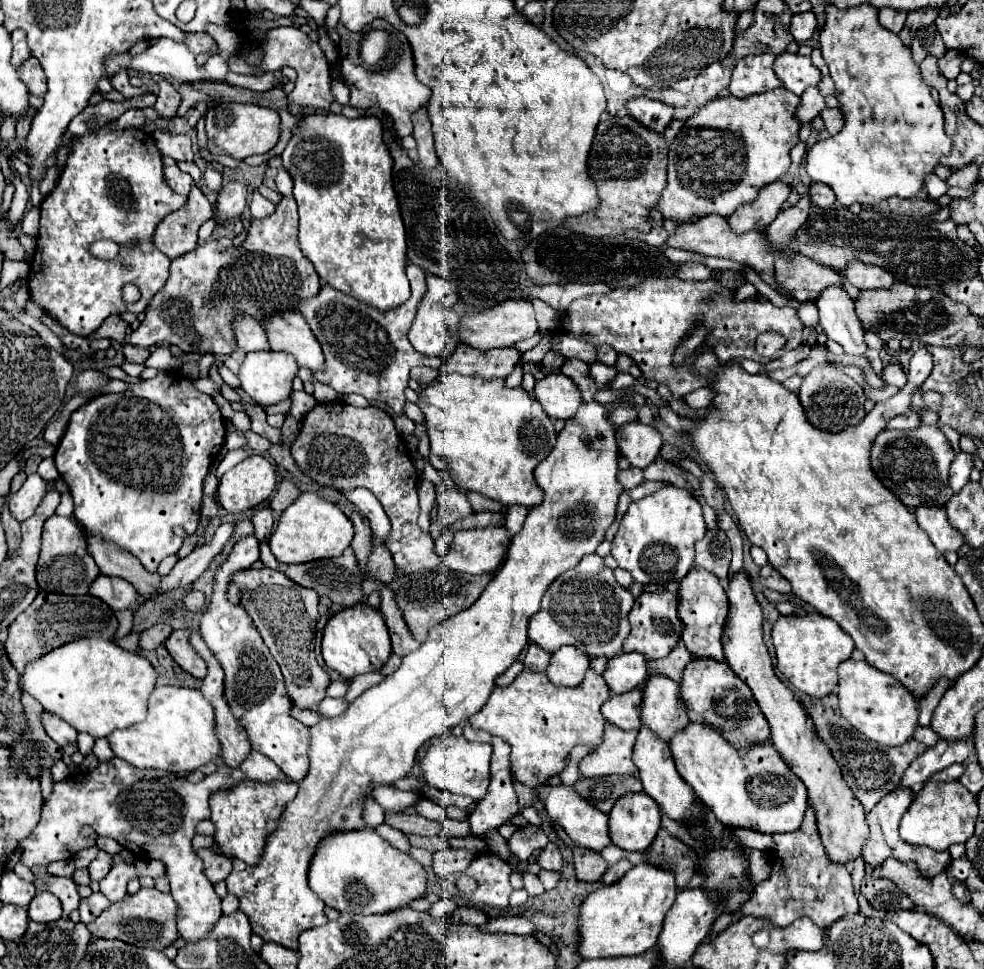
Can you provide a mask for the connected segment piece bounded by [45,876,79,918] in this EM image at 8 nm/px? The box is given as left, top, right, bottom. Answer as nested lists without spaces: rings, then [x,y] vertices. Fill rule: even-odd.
[[[49,876],[45,890],[49,890],[51,894],[55,894],[55,896],[61,900],[61,904],[63,904],[63,918],[69,918],[71,912],[79,906],[77,886],[75,886],[75,882],[69,880],[69,878]]]

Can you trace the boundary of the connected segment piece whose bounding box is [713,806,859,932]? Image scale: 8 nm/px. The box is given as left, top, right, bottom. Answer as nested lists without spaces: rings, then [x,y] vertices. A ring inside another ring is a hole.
[[[811,806],[805,812],[801,828],[787,834],[773,834],[773,842],[775,842],[775,854],[769,878],[753,888],[751,900],[739,912],[721,914],[713,924],[713,932],[723,932],[729,924],[733,924],[737,918],[743,916],[767,918],[777,926],[789,926],[797,918],[807,916],[819,928],[829,928],[829,924],[833,924],[841,916],[859,912],[857,894],[851,886],[849,866],[833,864],[827,858],[817,832],[815,810]]]

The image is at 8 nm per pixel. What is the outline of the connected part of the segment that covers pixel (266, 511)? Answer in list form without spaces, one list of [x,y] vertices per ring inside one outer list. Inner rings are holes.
[[[263,506],[259,508],[255,514],[253,514],[253,524],[255,524],[255,536],[257,540],[265,540],[269,538],[271,530],[273,530],[273,512],[269,506]]]

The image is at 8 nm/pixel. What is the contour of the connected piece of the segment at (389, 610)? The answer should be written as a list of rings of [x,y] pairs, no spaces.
[[[381,588],[381,612],[385,616],[385,622],[387,622],[387,628],[389,628],[389,634],[391,634],[391,644],[393,644],[393,654],[397,656],[407,656],[409,652],[417,650],[421,644],[411,636],[397,604],[395,604],[395,598],[393,598],[393,592],[391,588]]]

